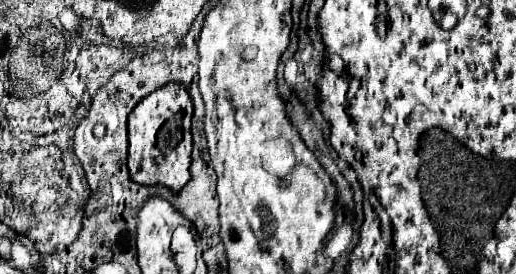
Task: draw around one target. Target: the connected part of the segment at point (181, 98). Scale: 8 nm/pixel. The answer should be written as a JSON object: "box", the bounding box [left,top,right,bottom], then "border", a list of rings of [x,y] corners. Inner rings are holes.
{"box":[129,82,193,194],"border":[[[171,82],[143,98],[129,116],[129,156],[131,180],[143,186],[167,186],[175,194],[189,182],[191,164],[191,116],[193,104],[187,90]]]}

